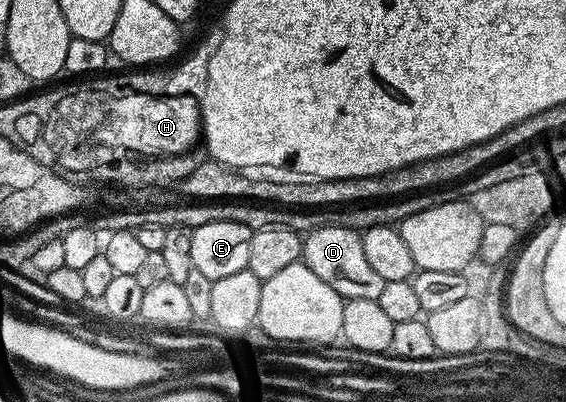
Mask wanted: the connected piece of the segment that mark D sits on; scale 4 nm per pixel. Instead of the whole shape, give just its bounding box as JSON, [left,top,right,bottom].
[302,225,383,299]

